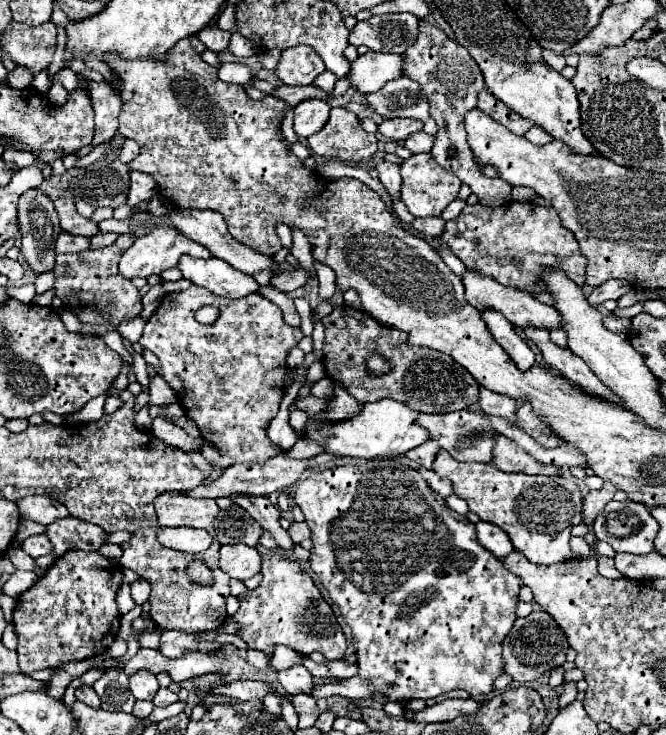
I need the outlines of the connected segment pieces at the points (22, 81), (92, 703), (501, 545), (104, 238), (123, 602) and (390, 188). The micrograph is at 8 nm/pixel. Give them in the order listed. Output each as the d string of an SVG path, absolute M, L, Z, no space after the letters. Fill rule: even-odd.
M15 67L7 75L7 83L15 89L25 89L25 87L29 87L31 81L33 81L33 73L31 73L31 69L25 69L25 67Z
M79 685L77 691L75 691L75 697L77 697L79 701L83 701L85 705L89 705L89 707L99 707L99 705L101 705L99 695L95 693L95 689L93 689L91 685Z
M479 521L475 527L477 527L477 539L479 539L479 543L485 549L489 549L491 553L495 553L495 557L505 559L509 553L515 551L513 545L511 545L511 539L507 537L507 533L501 531L497 525Z
M97 233L89 239L89 243L91 243L91 249L101 249L111 245L115 239L117 239L117 233Z
M123 583L117 591L117 605L119 605L121 613L129 613L135 607L135 601L129 595L129 585L127 583Z
M383 161L383 163L377 165L377 171L379 171L379 181L385 185L389 197L391 197L391 199L395 199L395 197L401 199L401 193L399 193L399 189L401 189L399 165L397 165L397 163L387 163L387 161Z

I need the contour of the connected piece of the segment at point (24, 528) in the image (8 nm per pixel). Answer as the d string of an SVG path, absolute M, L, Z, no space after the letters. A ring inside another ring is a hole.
M21 519L19 531L17 531L17 535L15 535L15 541L17 541L17 543L23 543L29 535L37 535L37 533L45 533L45 525L39 525L39 523Z

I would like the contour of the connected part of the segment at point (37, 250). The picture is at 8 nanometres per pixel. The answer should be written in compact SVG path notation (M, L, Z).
M29 189L19 199L17 217L19 217L19 229L21 229L21 251L23 251L25 259L27 259L27 263L31 265L31 269L35 273L43 273L43 271L53 269L53 265L55 265L53 243L55 243L57 235L61 233L61 227L59 227L57 211L53 207L51 197L47 193L43 193L43 191L39 191L39 189Z

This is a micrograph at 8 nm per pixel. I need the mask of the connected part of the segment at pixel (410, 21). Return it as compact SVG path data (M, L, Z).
M411 13L373 15L367 21L357 21L349 35L349 43L367 45L371 51L405 53L419 33L419 19Z

